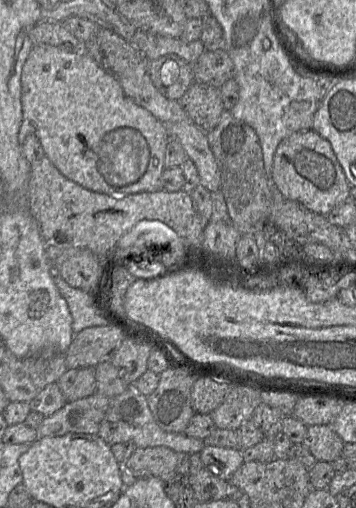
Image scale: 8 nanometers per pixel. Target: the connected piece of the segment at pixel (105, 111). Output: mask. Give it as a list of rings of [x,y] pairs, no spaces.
[[[34,44],[22,68],[21,105],[23,118],[18,132],[18,141],[20,145],[22,146],[28,135],[36,135],[40,141],[45,156],[67,179],[76,182],[88,190],[111,195],[113,197],[124,197],[128,194],[141,192],[155,192],[161,189],[161,177],[165,170],[165,149],[170,136],[166,125],[148,110],[139,106],[135,101],[128,97],[118,78],[99,65],[87,53],[76,54],[51,45]]]

